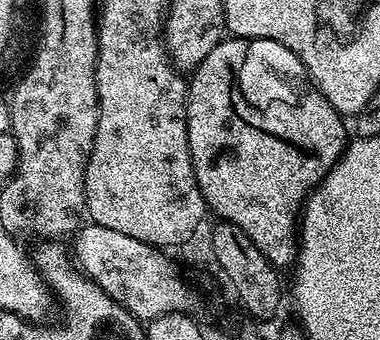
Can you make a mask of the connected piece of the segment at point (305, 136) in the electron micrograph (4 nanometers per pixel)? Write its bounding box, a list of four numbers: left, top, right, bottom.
[185,37,347,269]

